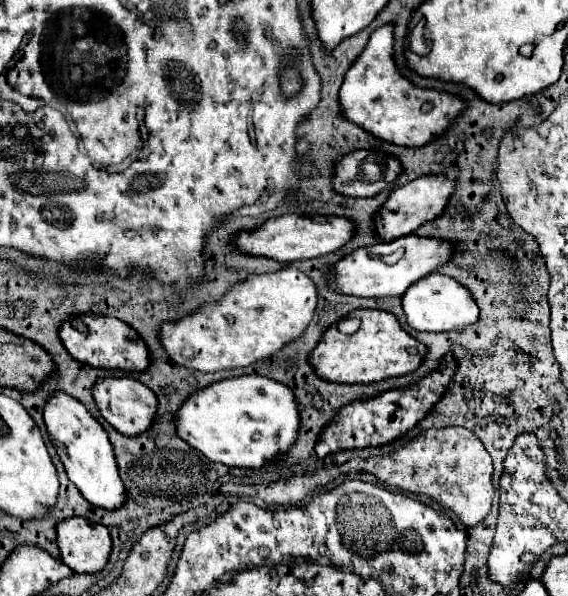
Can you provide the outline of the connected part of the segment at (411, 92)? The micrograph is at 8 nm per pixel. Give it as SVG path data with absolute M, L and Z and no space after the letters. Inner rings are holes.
M393 23L377 29L371 35L365 51L345 73L345 81L339 91L341 107L345 109L345 113L349 113L349 121L365 125L369 133L383 141L403 147L427 145L433 139L445 135L467 105L465 99L459 95L417 87L407 77L403 77L393 57L395 53L393 31L395 31Z

